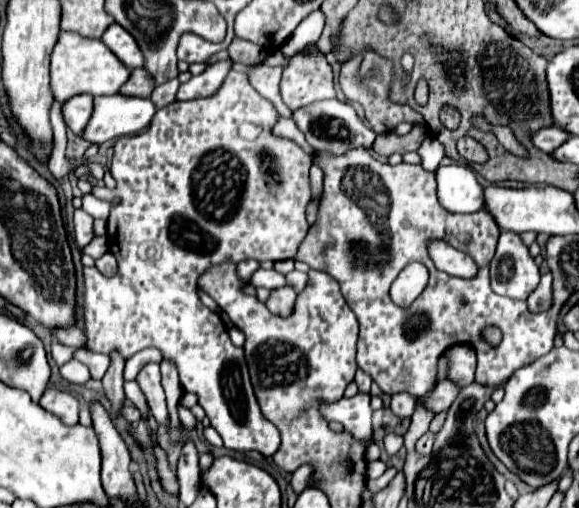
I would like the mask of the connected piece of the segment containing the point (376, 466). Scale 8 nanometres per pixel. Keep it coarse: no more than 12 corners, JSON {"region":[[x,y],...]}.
{"region":[[383,460],[367,464],[367,480],[379,478],[387,464]]}

